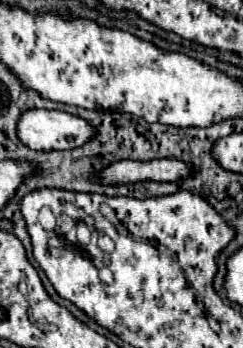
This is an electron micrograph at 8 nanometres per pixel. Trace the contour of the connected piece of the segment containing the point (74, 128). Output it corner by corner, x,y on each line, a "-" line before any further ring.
48,109
24,111
18,119
16,133
26,147
42,151
76,149
94,137
94,129
80,117

